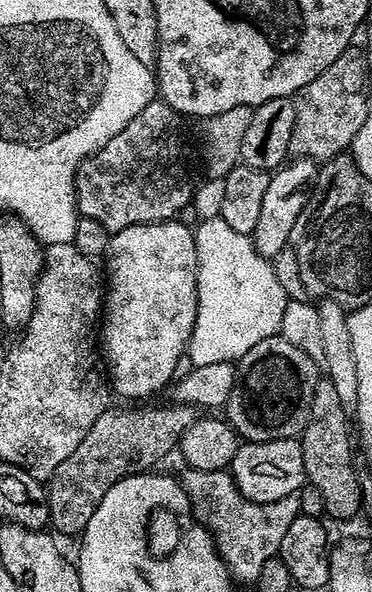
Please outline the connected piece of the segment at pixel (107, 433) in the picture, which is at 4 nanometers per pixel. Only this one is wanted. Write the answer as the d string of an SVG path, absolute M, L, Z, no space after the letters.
M174 403L162 407L150 407L148 409L115 409L109 407L104 410L101 417L94 421L81 444L66 457L59 465L52 478L48 481L48 512L49 522L56 530L66 535L79 536L83 534L94 510L101 503L103 497L118 480L127 475L141 474L151 470L152 465L162 460L172 449L179 444L184 431L200 418L200 409L192 404Z

